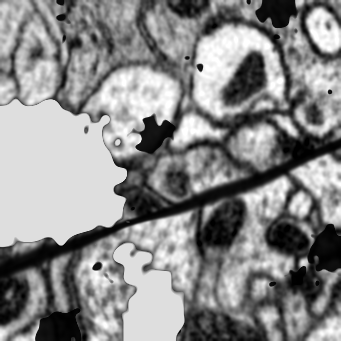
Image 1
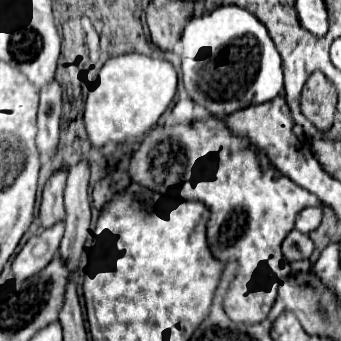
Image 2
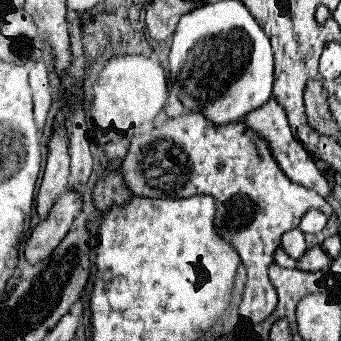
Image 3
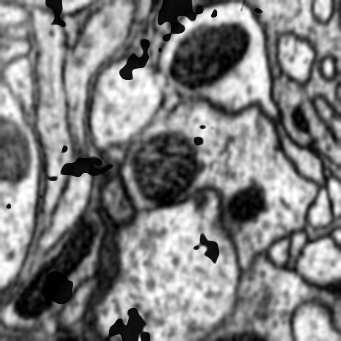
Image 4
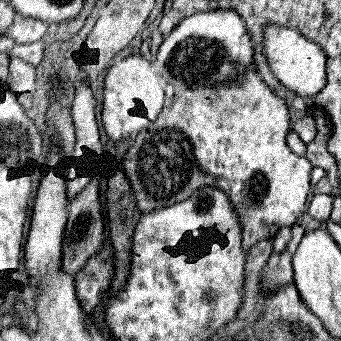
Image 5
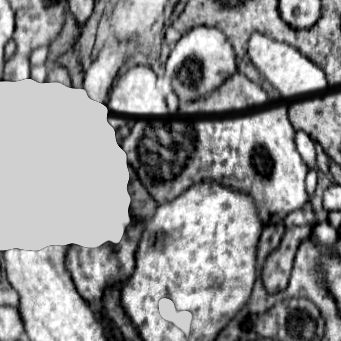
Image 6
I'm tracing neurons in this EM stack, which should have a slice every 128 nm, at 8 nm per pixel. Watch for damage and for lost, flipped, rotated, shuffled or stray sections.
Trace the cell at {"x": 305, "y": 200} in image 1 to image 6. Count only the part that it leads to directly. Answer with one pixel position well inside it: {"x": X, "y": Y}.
{"x": 335, "y": 198}

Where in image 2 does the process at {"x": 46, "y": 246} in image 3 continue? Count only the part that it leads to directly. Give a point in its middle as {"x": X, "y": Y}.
{"x": 39, "y": 252}

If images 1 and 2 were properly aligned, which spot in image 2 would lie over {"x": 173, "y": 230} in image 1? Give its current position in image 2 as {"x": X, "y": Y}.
{"x": 178, "y": 242}

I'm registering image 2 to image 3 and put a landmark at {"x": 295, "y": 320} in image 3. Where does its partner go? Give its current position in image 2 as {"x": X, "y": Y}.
{"x": 295, "y": 322}

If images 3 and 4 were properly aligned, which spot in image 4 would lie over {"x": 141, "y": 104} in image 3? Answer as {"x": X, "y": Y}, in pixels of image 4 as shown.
{"x": 142, "y": 106}

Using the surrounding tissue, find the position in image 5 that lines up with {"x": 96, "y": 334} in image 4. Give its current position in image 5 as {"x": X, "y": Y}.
{"x": 96, "y": 338}

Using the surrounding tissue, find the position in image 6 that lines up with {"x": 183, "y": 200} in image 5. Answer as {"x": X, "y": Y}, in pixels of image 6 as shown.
{"x": 185, "y": 189}

